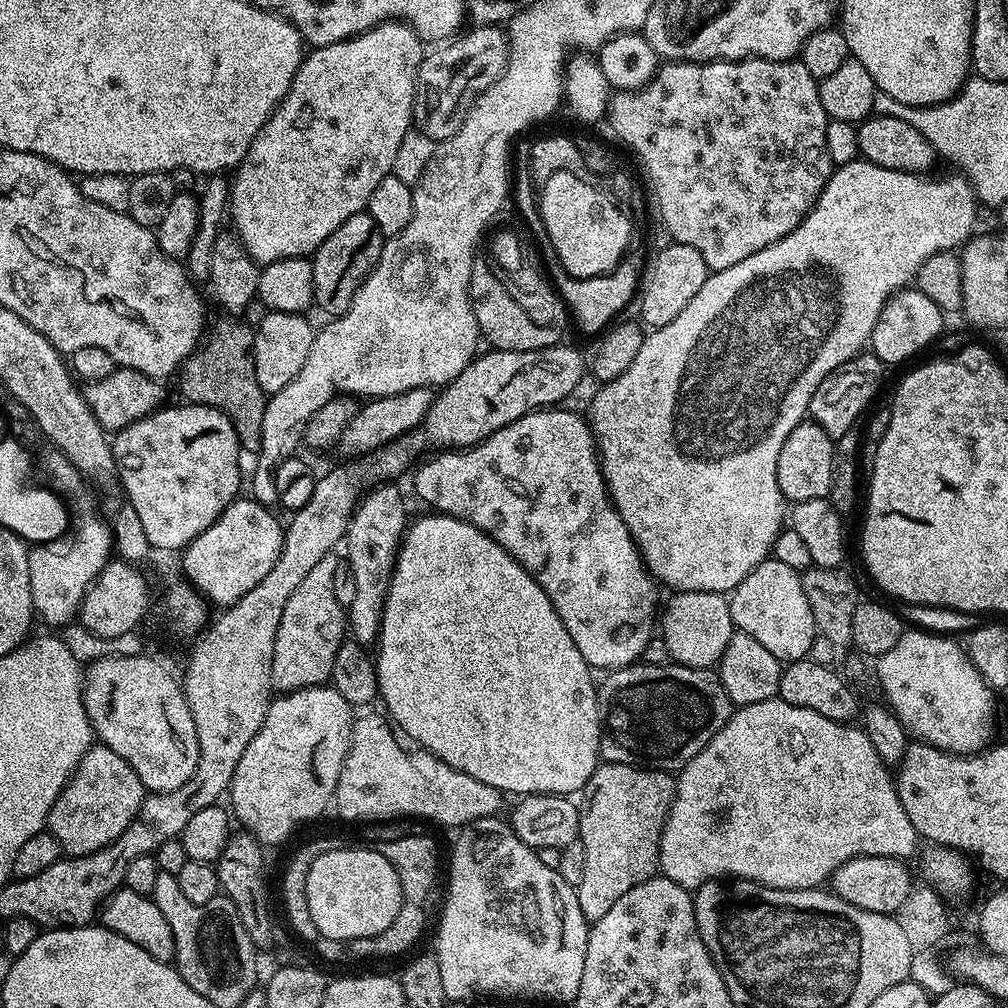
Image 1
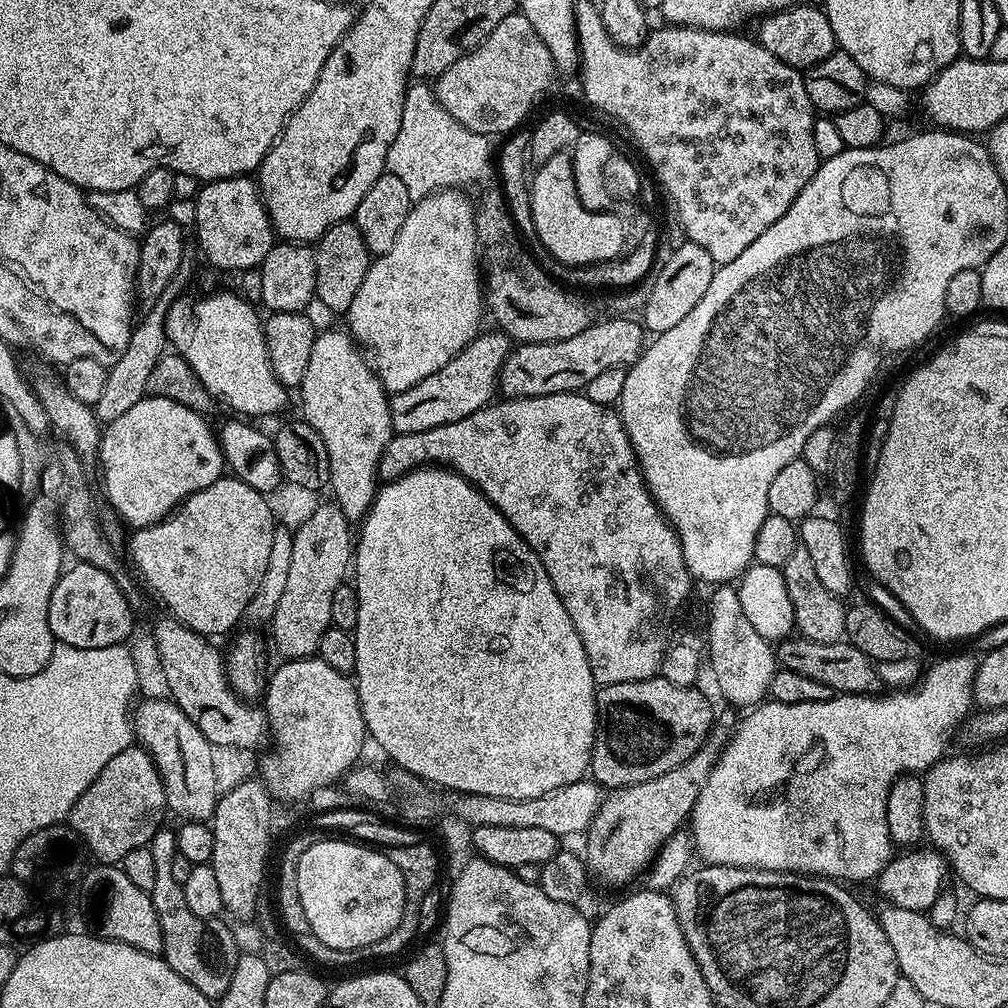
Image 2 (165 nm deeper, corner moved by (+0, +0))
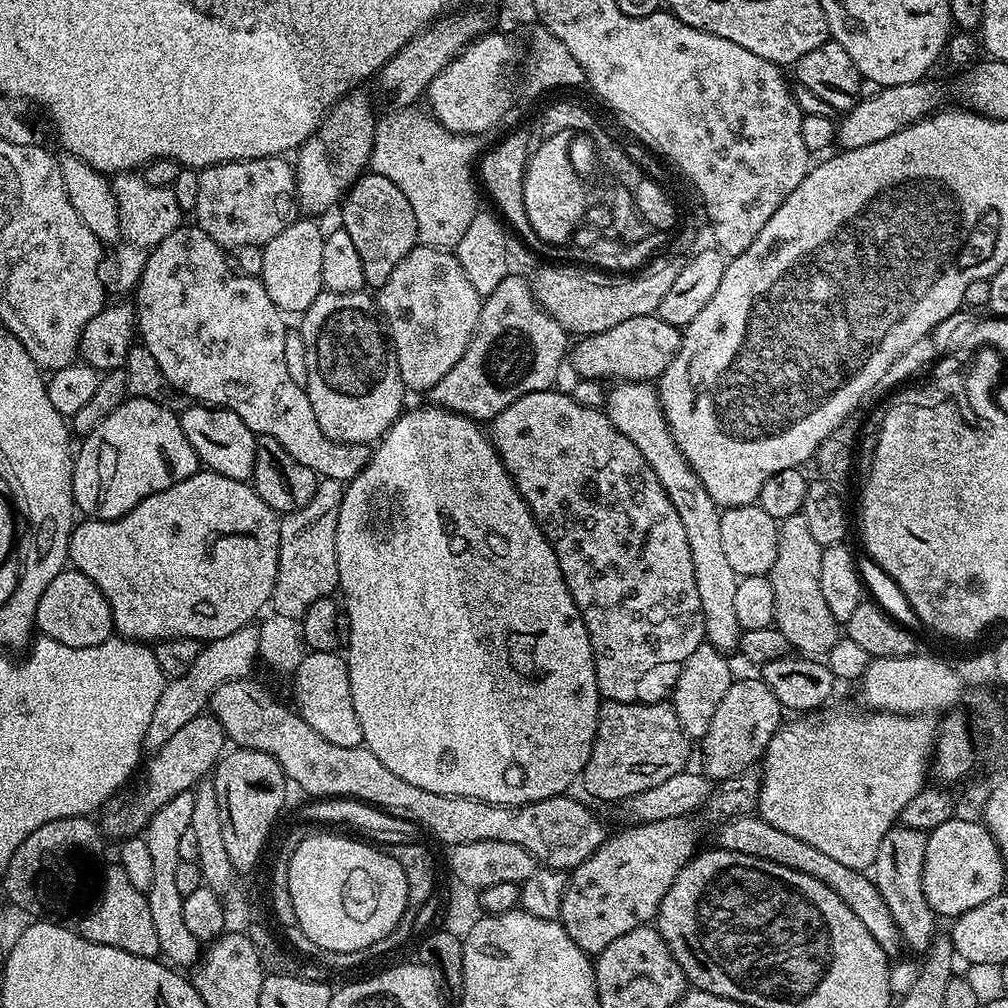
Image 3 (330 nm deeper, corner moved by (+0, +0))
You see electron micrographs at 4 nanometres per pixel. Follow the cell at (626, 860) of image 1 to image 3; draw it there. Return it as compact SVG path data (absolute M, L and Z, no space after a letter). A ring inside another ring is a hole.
M752 676L746 677L745 680L733 679L730 690L726 690L726 698L722 698L718 710L714 710L714 718L710 718L710 730L706 730L702 741L702 771L713 781L734 778L749 771L755 765L752 763L755 760L757 763L763 757L770 738L774 738L781 726L782 709L778 698L774 698L774 690L770 690L764 680Z

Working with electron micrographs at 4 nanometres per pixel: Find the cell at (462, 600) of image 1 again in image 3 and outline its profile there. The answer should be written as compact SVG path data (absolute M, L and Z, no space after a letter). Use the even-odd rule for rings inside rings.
M427 406L428 408L412 408L401 412L400 417L392 423L390 430L385 436L381 436L375 447L372 448L370 462L358 473L353 480L344 485L344 497L342 498L342 510L338 510L338 538L336 549L338 550L338 578L340 586L339 595L344 595L342 600L342 612L350 618L350 644L346 649L348 673L350 674L350 694L354 698L354 714L358 714L358 722L362 726L363 747L369 748L386 766L386 770L394 770L398 778L410 782L414 786L422 786L422 790L430 790L430 794L446 794L447 796L461 796L462 798L474 798L487 804L529 804L545 800L551 796L559 796L569 791L572 783L577 783L578 777L583 773L586 762L590 758L592 743L596 737L596 719L602 703L600 687L596 681L596 667L594 666L594 654L590 646L590 634L586 630L586 622L582 622L582 614L570 594L570 590L564 581L562 570L558 566L558 558L550 546L550 542L542 534L537 526L531 510L526 506L522 494L514 486L506 466L500 455L496 453L496 447L492 445L489 433L484 432L477 421L471 420L457 412L451 412L445 408Z

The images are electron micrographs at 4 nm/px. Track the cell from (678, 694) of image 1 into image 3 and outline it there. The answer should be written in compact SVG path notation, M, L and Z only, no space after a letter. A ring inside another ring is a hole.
M604 700L596 719L596 737L582 773L584 788L596 800L623 802L650 786L685 771L690 741L671 703L631 704Z

